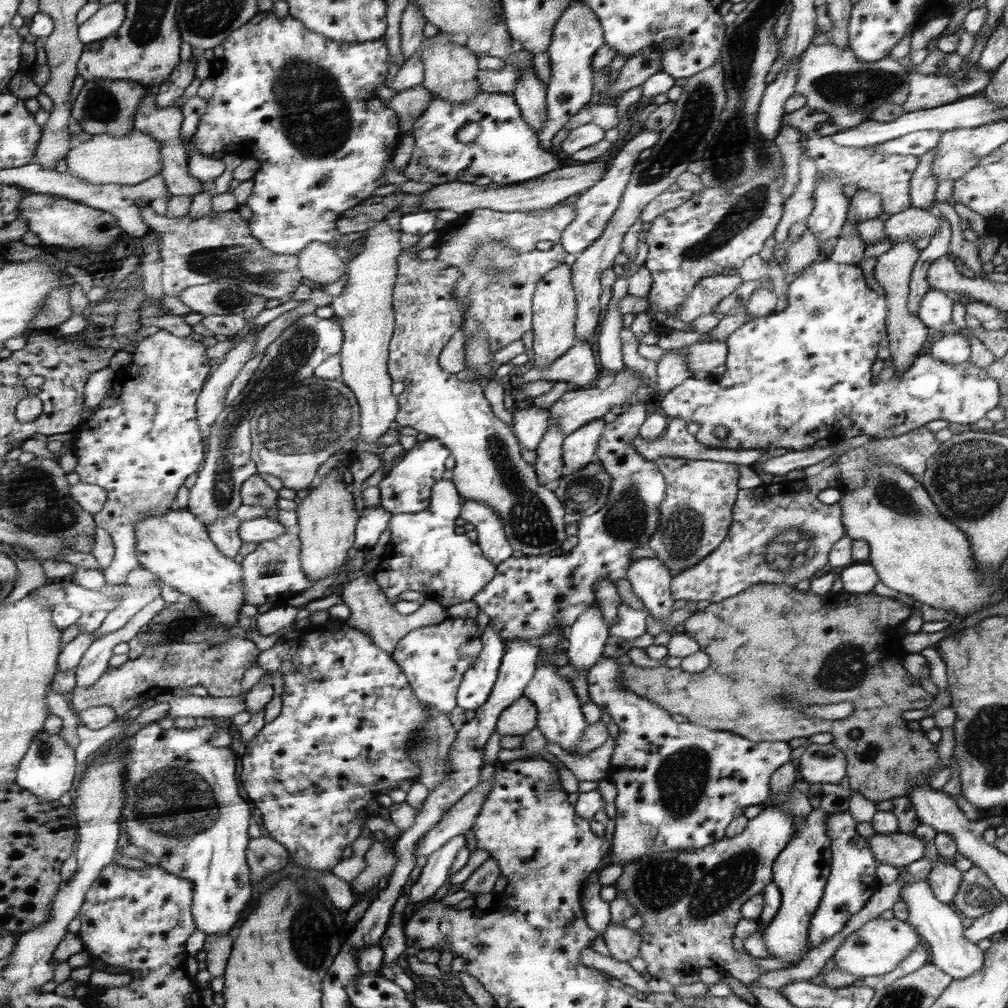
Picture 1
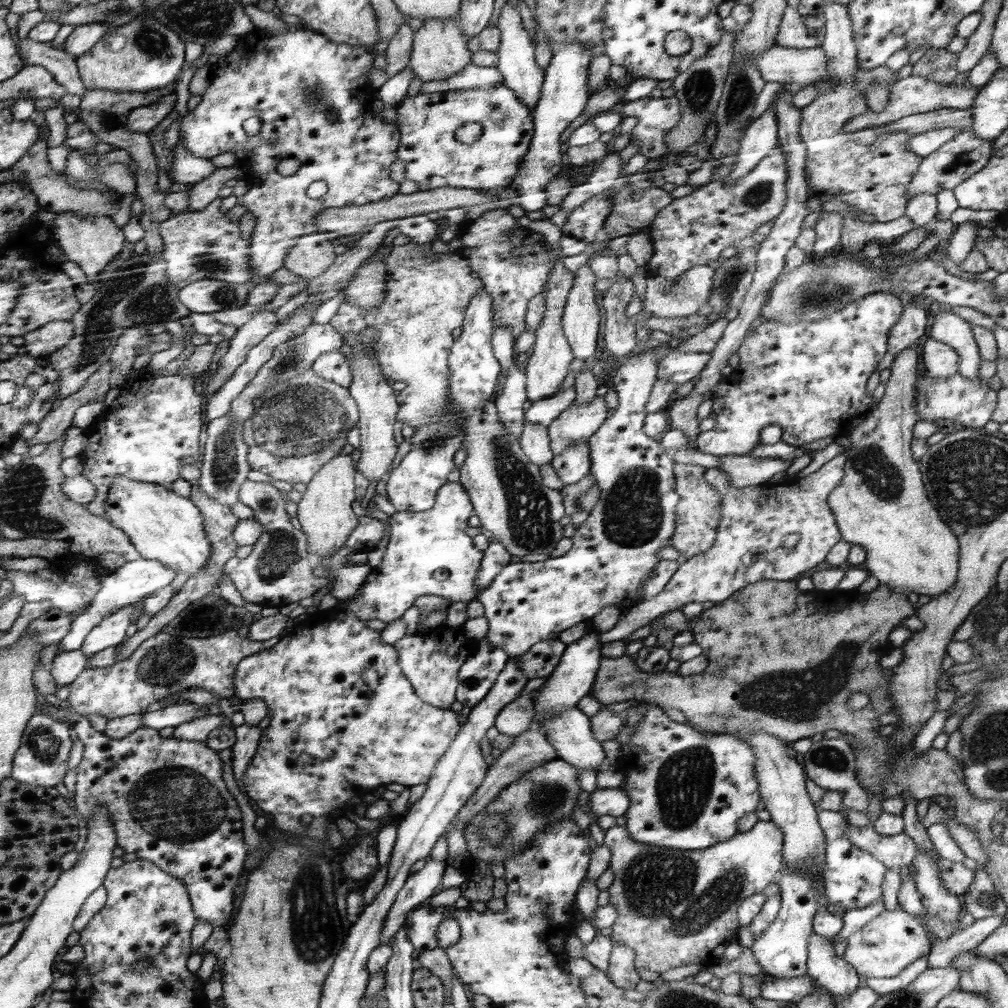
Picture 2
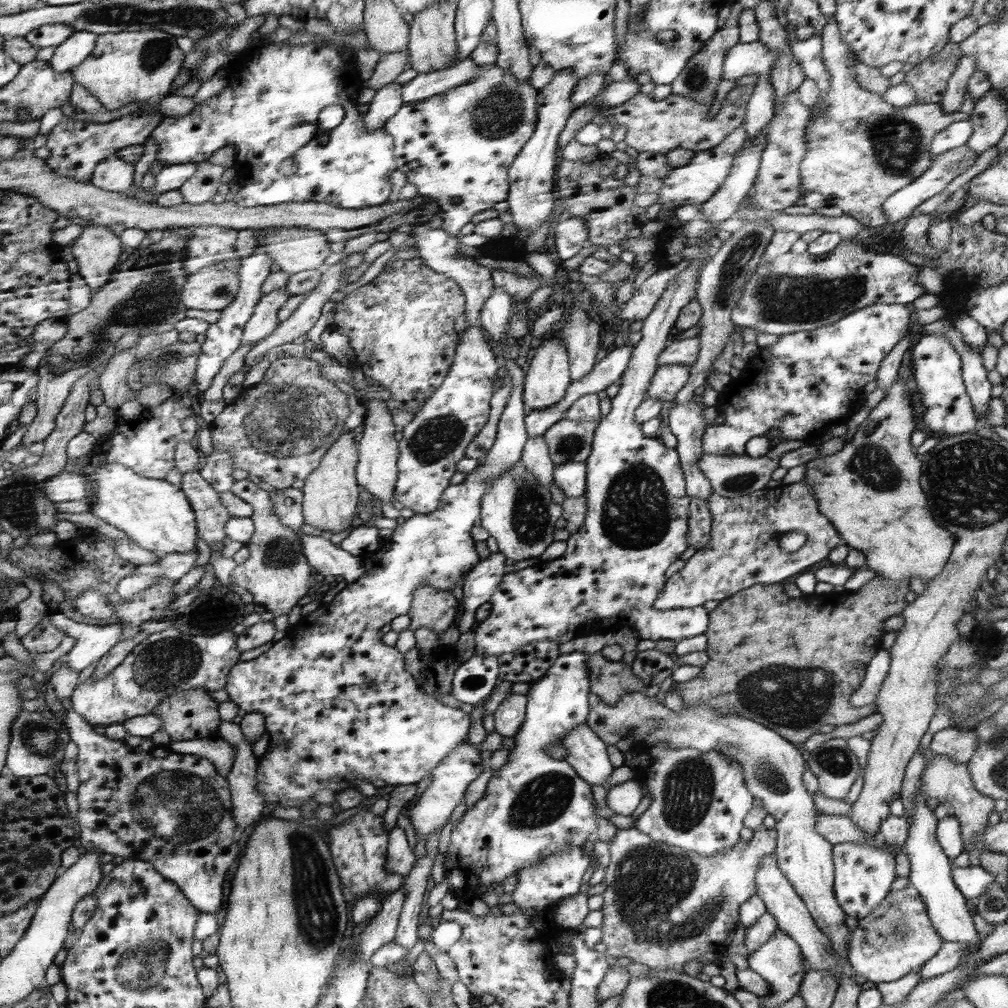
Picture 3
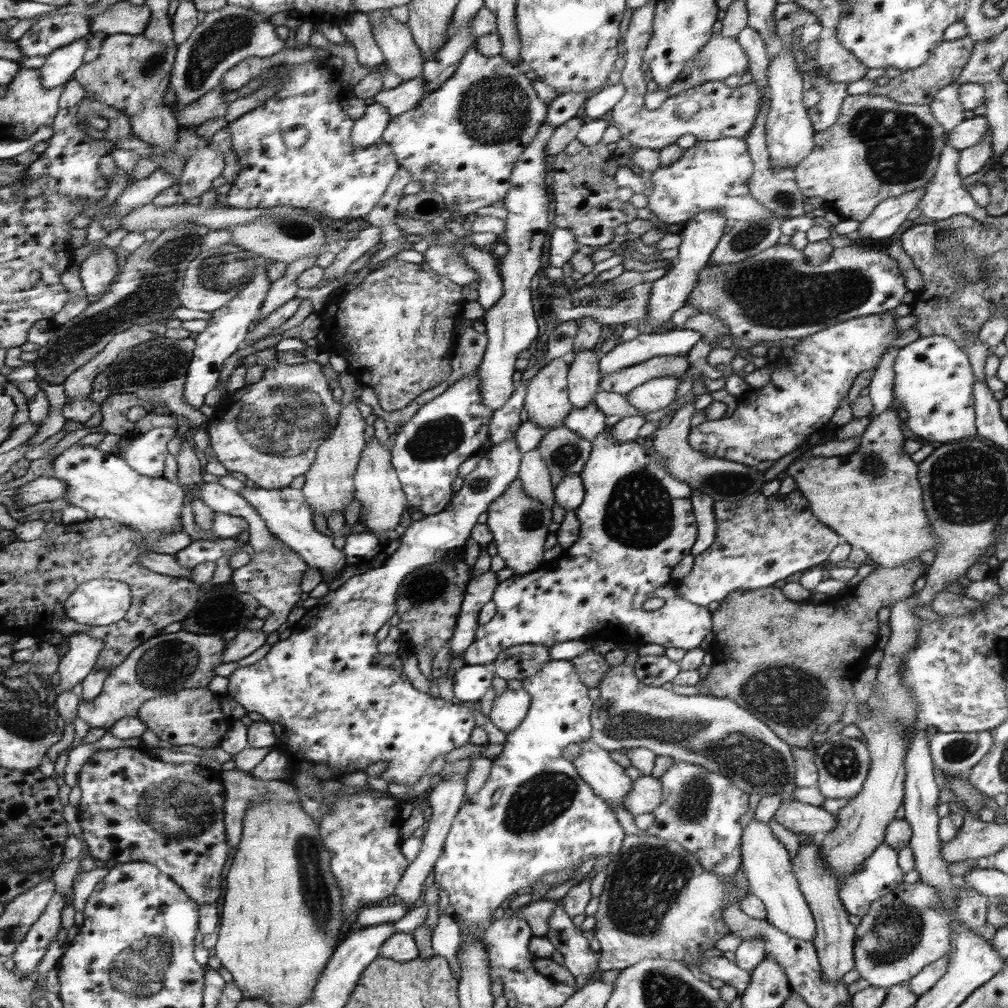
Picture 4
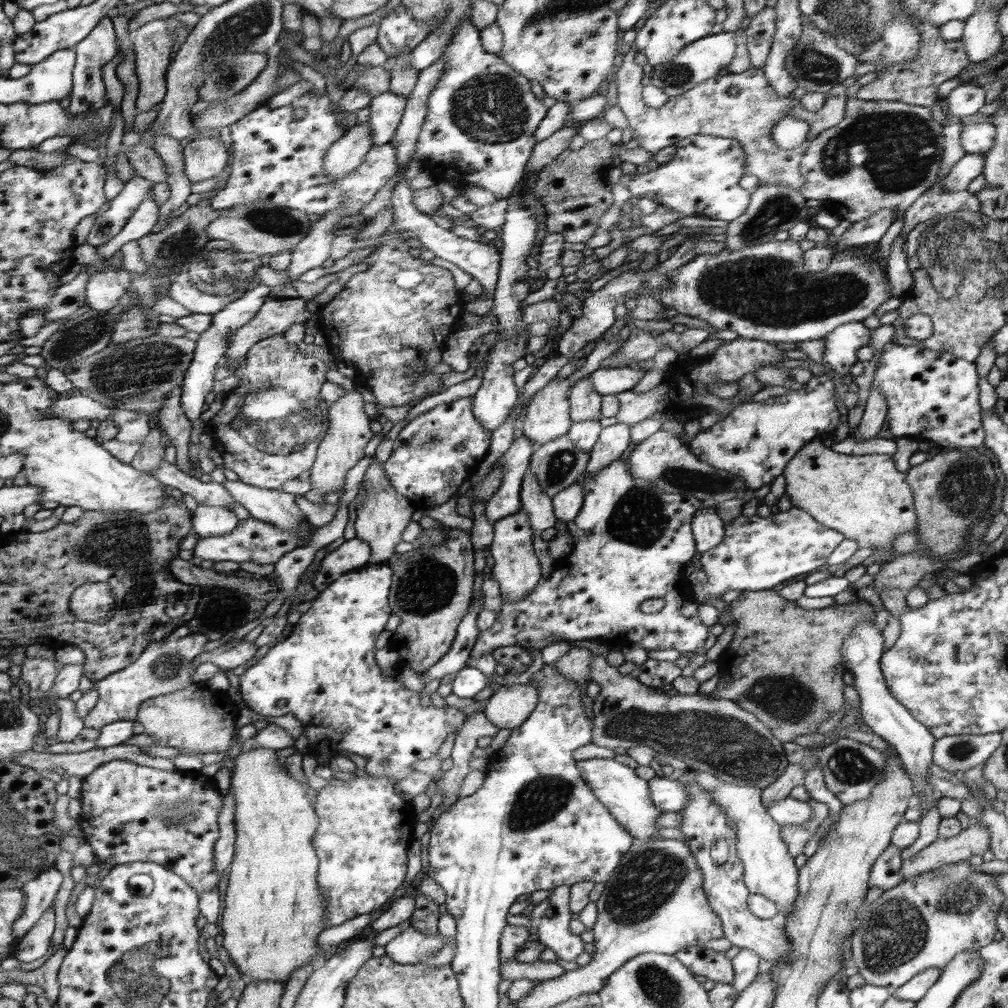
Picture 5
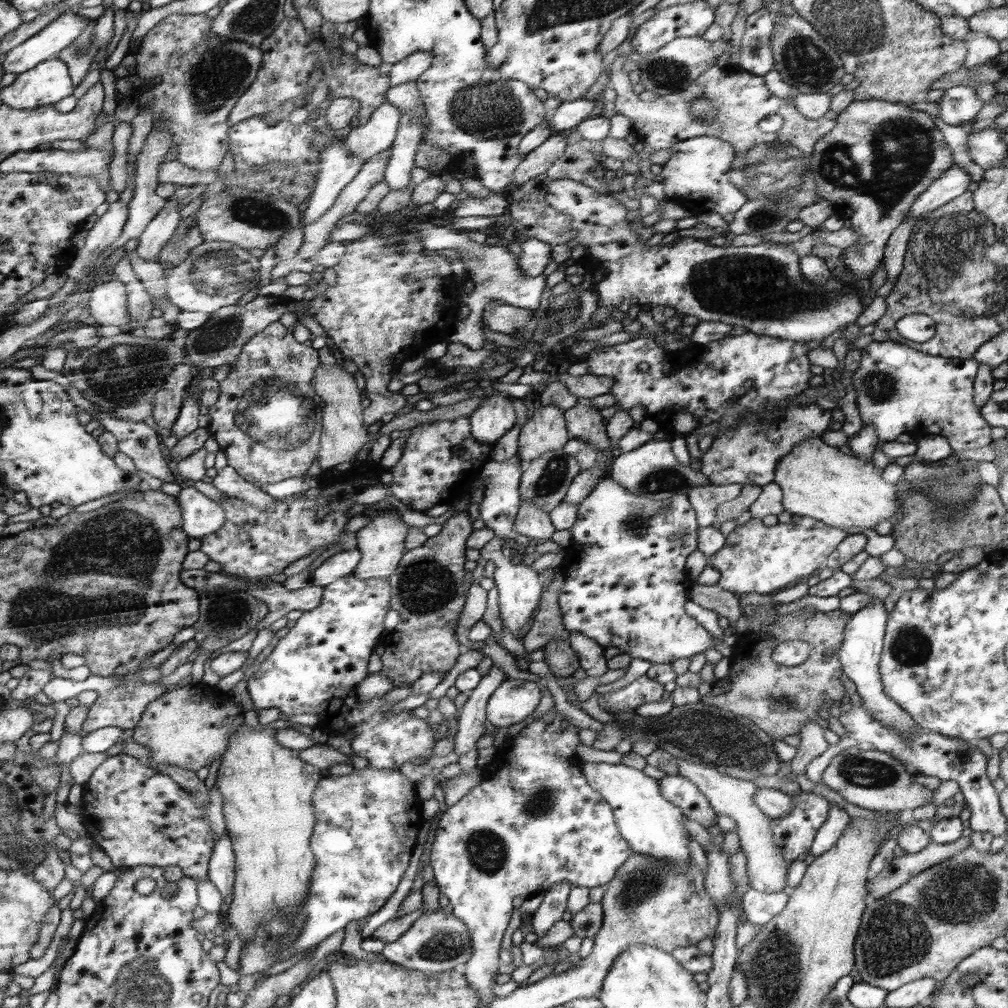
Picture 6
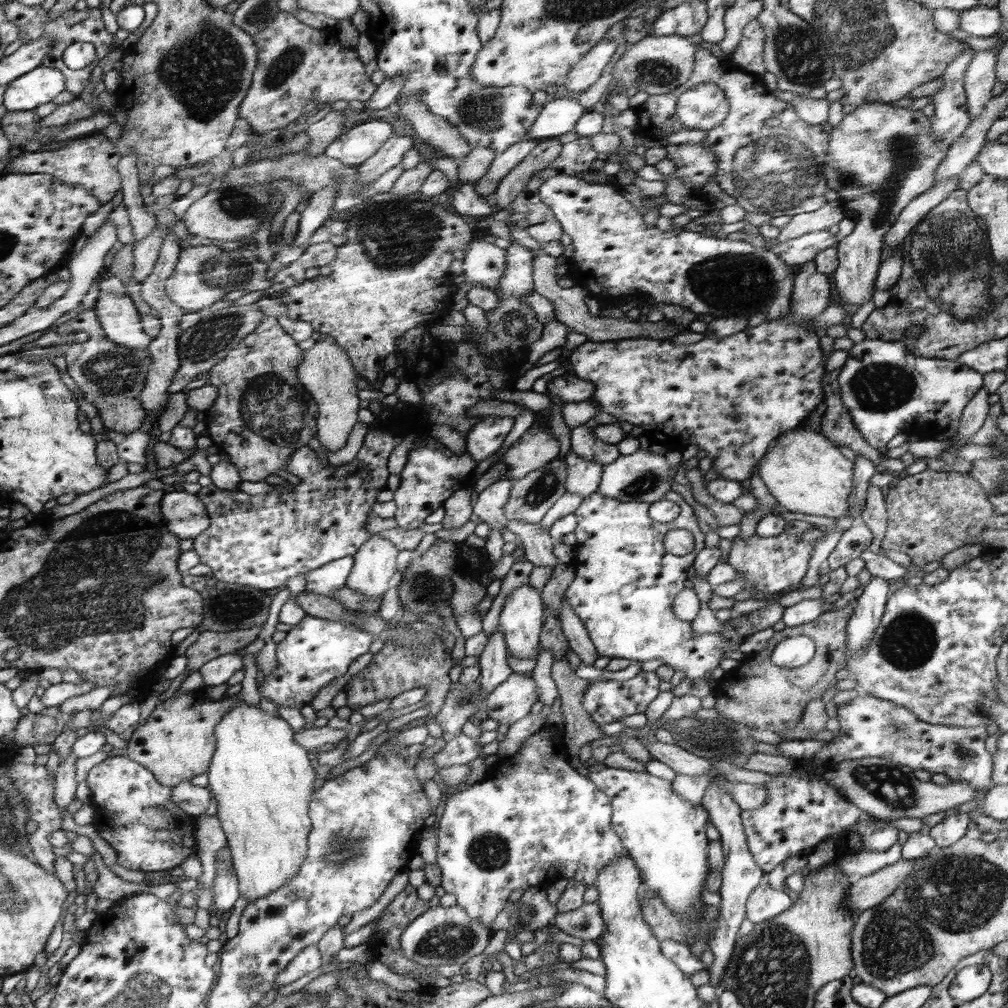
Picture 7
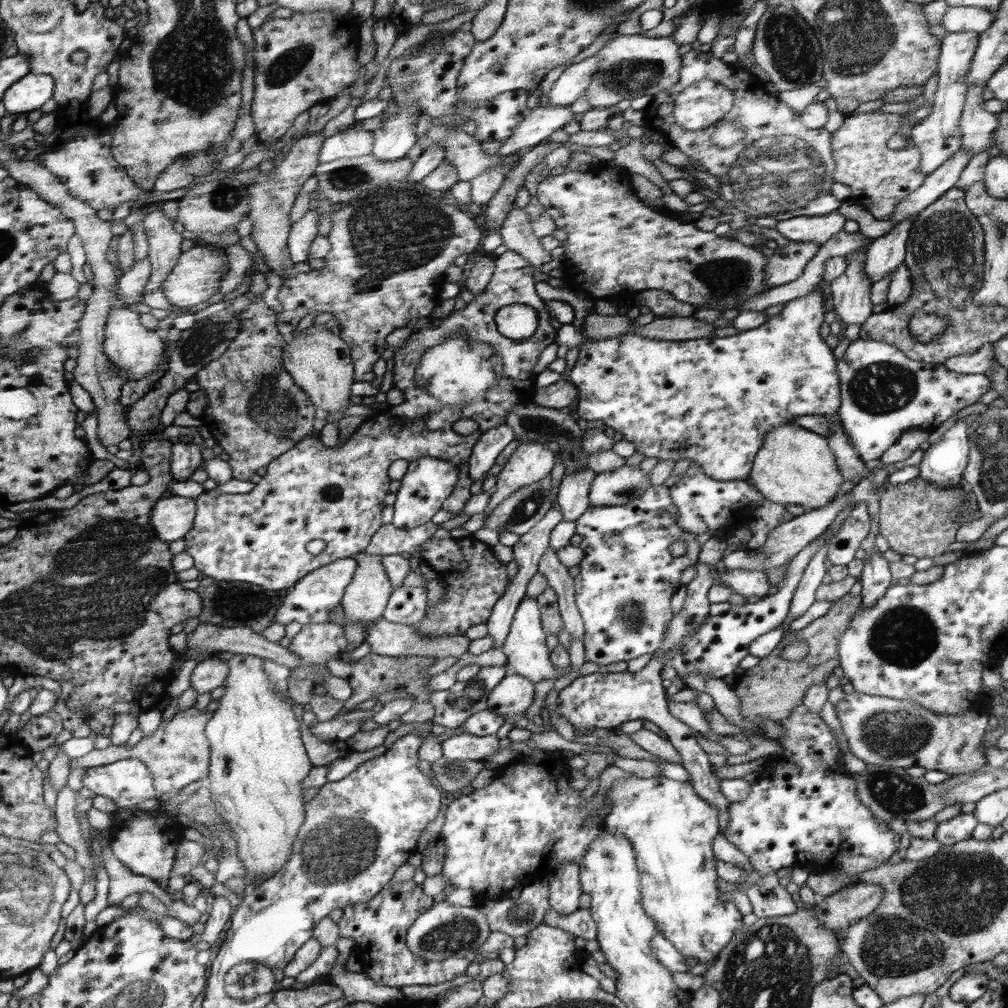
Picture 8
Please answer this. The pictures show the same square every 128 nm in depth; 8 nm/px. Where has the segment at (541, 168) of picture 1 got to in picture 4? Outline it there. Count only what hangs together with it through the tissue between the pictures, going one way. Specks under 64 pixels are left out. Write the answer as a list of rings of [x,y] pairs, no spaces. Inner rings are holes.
[[[473,44],[459,60],[457,71],[436,91],[425,96],[416,108],[390,119],[382,140],[390,145],[397,163],[410,172],[412,180],[422,183],[424,192],[440,193],[446,210],[456,211],[456,216],[447,216],[465,225],[469,214],[507,197],[512,172],[545,122],[548,107],[536,95],[522,67],[516,67],[500,55],[484,56]]]

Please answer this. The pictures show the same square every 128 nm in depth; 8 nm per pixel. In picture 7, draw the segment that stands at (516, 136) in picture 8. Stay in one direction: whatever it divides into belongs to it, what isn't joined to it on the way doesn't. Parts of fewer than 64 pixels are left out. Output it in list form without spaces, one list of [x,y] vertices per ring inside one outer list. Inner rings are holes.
[[[558,97],[547,100],[543,104],[539,118],[527,132],[527,137],[540,142],[544,139],[554,139],[575,130],[576,123],[588,110],[579,104],[577,99]]]

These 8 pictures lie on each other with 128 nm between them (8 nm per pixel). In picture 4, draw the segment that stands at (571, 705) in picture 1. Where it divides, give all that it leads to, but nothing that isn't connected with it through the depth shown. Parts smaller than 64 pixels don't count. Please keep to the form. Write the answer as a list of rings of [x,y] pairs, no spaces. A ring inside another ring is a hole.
[[[591,739],[578,743],[578,746],[582,752],[573,761],[577,773],[608,804],[623,806],[631,788],[634,787],[634,780],[627,775],[626,769],[614,762],[610,751],[600,748]]]

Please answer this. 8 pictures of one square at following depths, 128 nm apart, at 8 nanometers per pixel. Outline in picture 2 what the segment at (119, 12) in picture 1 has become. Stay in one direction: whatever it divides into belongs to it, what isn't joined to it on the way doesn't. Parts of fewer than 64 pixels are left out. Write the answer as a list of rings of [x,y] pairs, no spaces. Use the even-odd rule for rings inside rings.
[[[104,22],[76,26],[60,48],[78,58],[90,50],[105,34],[109,34],[111,29],[111,26]]]

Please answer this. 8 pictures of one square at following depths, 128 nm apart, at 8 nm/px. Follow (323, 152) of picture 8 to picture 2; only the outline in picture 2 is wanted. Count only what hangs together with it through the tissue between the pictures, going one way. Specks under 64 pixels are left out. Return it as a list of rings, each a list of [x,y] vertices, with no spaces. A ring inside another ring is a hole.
[[[471,62],[462,72],[446,80],[427,80],[423,82],[422,88],[418,92],[422,94],[450,94],[452,91],[459,90],[474,90],[476,88],[484,90],[503,81],[504,77],[499,68],[482,67]]]

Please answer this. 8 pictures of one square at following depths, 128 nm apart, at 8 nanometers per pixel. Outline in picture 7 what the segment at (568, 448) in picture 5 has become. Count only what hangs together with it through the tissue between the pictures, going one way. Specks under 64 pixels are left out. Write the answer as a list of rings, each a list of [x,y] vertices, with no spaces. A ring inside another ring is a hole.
[[[554,459],[524,479],[513,480],[510,498],[504,505],[506,518],[540,523],[547,510],[566,493],[566,476],[565,459]]]

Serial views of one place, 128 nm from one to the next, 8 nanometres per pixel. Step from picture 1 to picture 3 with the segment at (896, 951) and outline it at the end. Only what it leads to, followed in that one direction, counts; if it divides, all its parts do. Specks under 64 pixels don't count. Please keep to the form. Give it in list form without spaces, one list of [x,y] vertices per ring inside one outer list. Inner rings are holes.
[[[910,884],[902,890],[890,893],[870,915],[857,921],[858,925],[852,925],[850,934],[848,963],[860,976],[876,984],[894,982],[911,972],[919,971],[928,960],[932,959],[932,956],[936,956],[943,944],[943,937],[936,931],[931,924],[930,916],[927,915],[927,905],[924,904],[923,897]]]

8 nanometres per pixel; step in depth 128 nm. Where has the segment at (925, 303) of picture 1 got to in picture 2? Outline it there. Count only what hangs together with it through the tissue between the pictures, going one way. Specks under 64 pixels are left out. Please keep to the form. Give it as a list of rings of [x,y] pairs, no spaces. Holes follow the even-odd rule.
[[[944,310],[936,314],[928,333],[934,340],[948,344],[960,357],[958,373],[967,379],[977,379],[980,364],[980,348],[972,335],[971,324],[962,317]]]

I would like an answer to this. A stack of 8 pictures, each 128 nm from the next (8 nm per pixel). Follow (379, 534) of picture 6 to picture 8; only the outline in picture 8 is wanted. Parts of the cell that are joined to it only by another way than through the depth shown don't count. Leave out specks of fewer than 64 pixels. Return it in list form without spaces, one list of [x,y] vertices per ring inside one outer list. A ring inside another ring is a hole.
[[[359,553],[355,555],[358,566],[354,579],[347,586],[344,593],[342,606],[347,616],[347,624],[342,624],[346,632],[348,642],[357,648],[367,638],[367,628],[374,626],[383,616],[387,603],[390,602],[393,591],[387,569],[383,565],[383,556],[379,554]]]

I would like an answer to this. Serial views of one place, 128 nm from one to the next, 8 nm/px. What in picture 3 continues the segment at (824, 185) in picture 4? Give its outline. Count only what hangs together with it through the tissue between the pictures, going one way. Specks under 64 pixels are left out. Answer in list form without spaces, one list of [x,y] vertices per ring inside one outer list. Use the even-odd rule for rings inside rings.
[[[826,17],[827,23],[824,26],[820,38],[823,42],[821,57],[824,61],[825,69],[828,71],[831,85],[827,90],[825,96],[825,103],[822,103],[817,109],[816,106],[811,108],[811,120],[807,124],[806,135],[807,135],[807,153],[801,162],[800,172],[802,176],[802,191],[807,192],[818,192],[826,197],[826,203],[824,206],[829,204],[838,206],[844,213],[844,215],[852,216],[856,218],[858,222],[867,228],[874,228],[887,224],[887,216],[883,212],[883,205],[901,188],[907,187],[910,183],[914,183],[923,172],[926,172],[933,163],[934,155],[930,151],[930,146],[934,136],[938,135],[944,128],[950,127],[953,122],[960,122],[966,120],[968,115],[964,112],[958,111],[955,113],[946,113],[941,107],[940,103],[916,103],[914,106],[906,106],[904,108],[896,108],[890,101],[884,99],[883,96],[876,95],[871,90],[864,89],[858,81],[855,79],[855,68],[853,62],[855,62],[855,56],[850,45],[847,45],[840,34],[840,27],[837,20],[834,18]]]

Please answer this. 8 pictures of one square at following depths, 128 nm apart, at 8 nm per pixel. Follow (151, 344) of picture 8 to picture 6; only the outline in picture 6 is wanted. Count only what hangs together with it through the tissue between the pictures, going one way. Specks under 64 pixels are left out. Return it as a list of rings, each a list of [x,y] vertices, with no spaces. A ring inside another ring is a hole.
[[[120,280],[96,281],[90,291],[87,318],[97,326],[126,327],[131,323],[127,286]]]

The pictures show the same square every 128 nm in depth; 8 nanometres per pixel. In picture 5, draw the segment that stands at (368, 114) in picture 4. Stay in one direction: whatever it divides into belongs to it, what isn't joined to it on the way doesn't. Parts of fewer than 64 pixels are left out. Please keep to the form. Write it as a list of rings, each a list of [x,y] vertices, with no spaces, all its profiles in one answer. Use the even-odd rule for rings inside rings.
[[[368,121],[359,125],[351,122],[349,130],[327,150],[324,157],[324,168],[333,183],[338,177],[362,164],[364,156],[373,147],[373,134]]]

